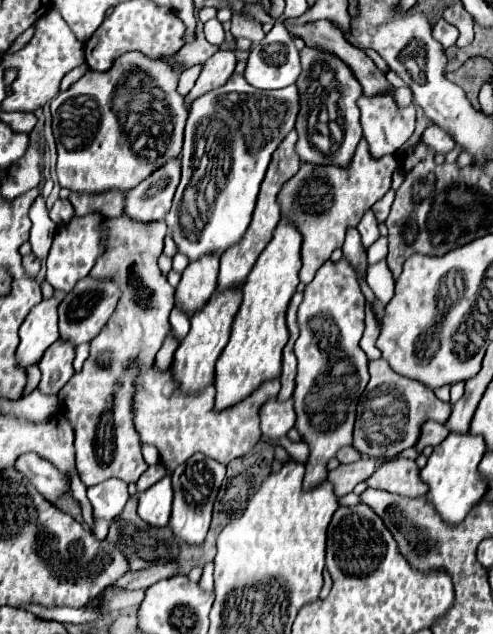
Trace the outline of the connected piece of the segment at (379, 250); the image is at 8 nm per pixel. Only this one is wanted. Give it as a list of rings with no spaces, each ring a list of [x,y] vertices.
[[[378,237],[370,247],[368,247],[368,263],[378,263],[380,259],[386,258],[386,253],[388,253],[388,241],[386,237]]]

